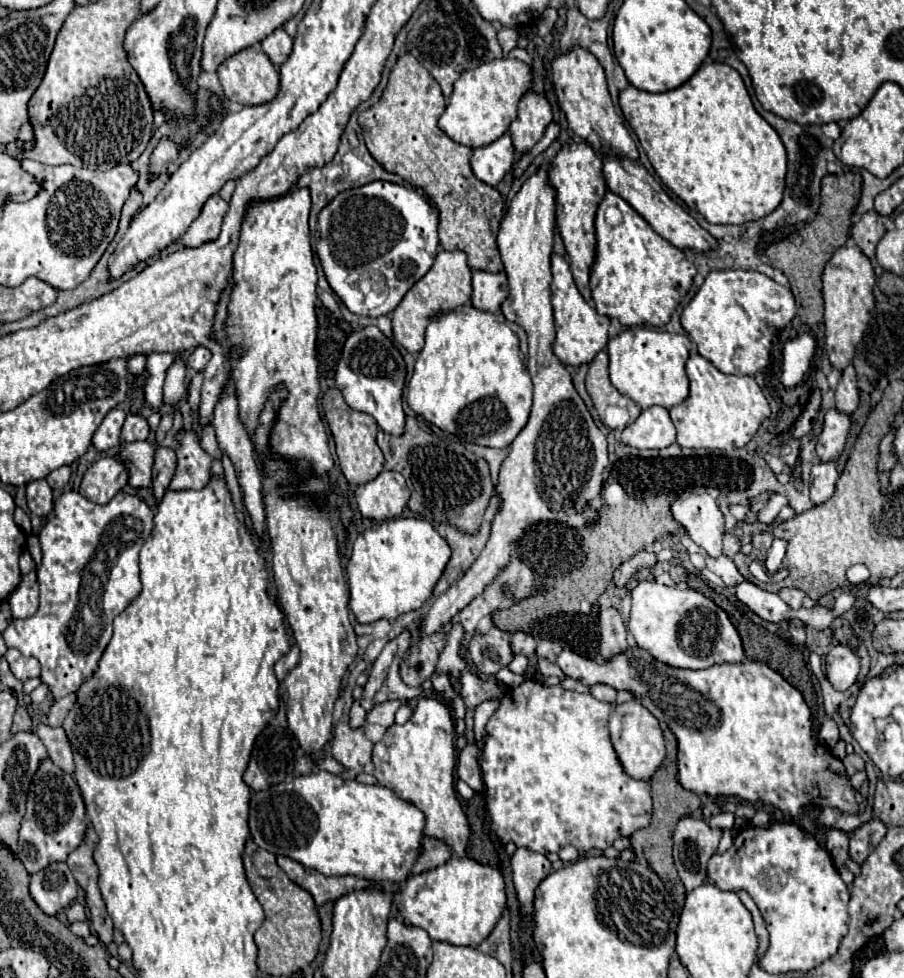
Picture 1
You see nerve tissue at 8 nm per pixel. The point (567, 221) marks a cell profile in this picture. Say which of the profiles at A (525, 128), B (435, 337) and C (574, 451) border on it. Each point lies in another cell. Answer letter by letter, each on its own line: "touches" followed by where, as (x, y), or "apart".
A: apart
B: apart
C: touches (555, 196)

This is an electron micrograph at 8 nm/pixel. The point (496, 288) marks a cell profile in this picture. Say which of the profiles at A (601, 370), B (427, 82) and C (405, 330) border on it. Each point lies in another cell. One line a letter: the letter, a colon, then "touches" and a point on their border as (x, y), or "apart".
A: apart
B: touches (488, 271)
C: touches (471, 287)

